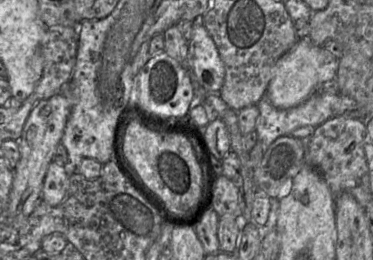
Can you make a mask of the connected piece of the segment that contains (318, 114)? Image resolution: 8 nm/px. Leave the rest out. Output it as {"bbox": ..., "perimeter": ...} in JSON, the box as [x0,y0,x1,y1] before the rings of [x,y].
{"bbox":[255,93,340,146],"perimeter":[[[316,93],[300,105],[287,109],[279,109],[271,104],[267,96],[264,96],[258,103],[260,113],[255,127],[258,140],[269,146],[277,138],[289,135],[298,128],[319,126],[326,120],[334,117],[333,105],[339,100],[339,97],[340,93]]]}

